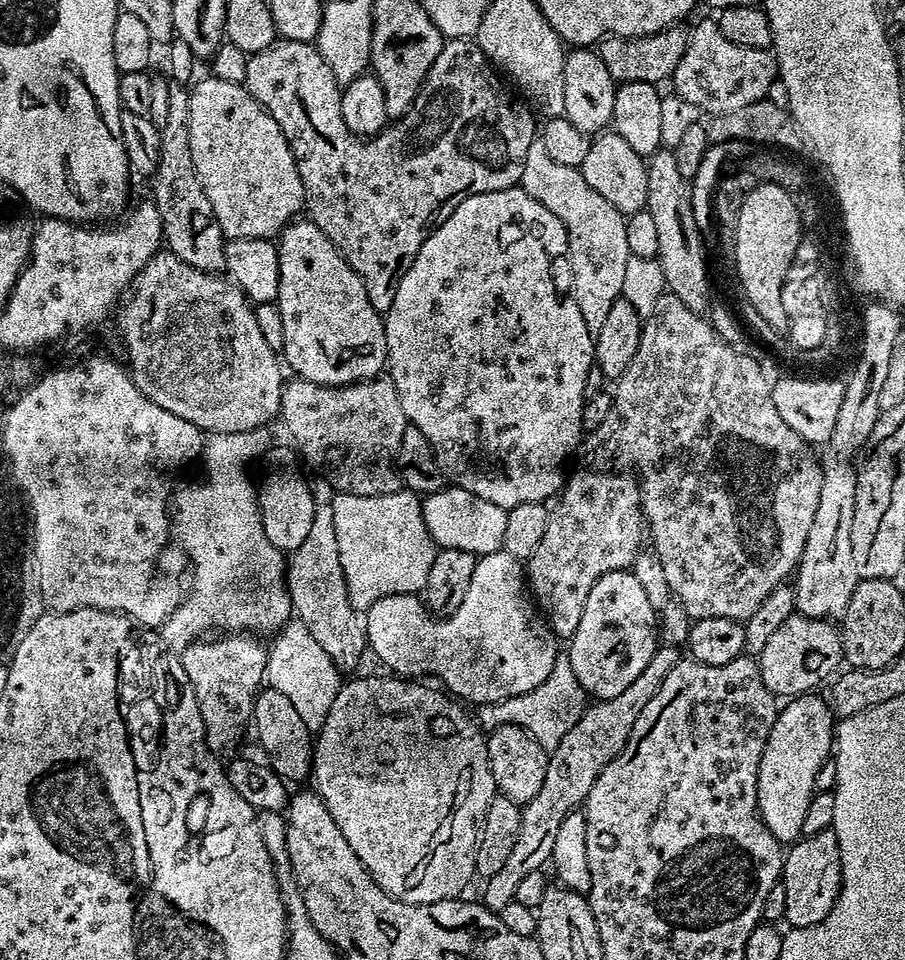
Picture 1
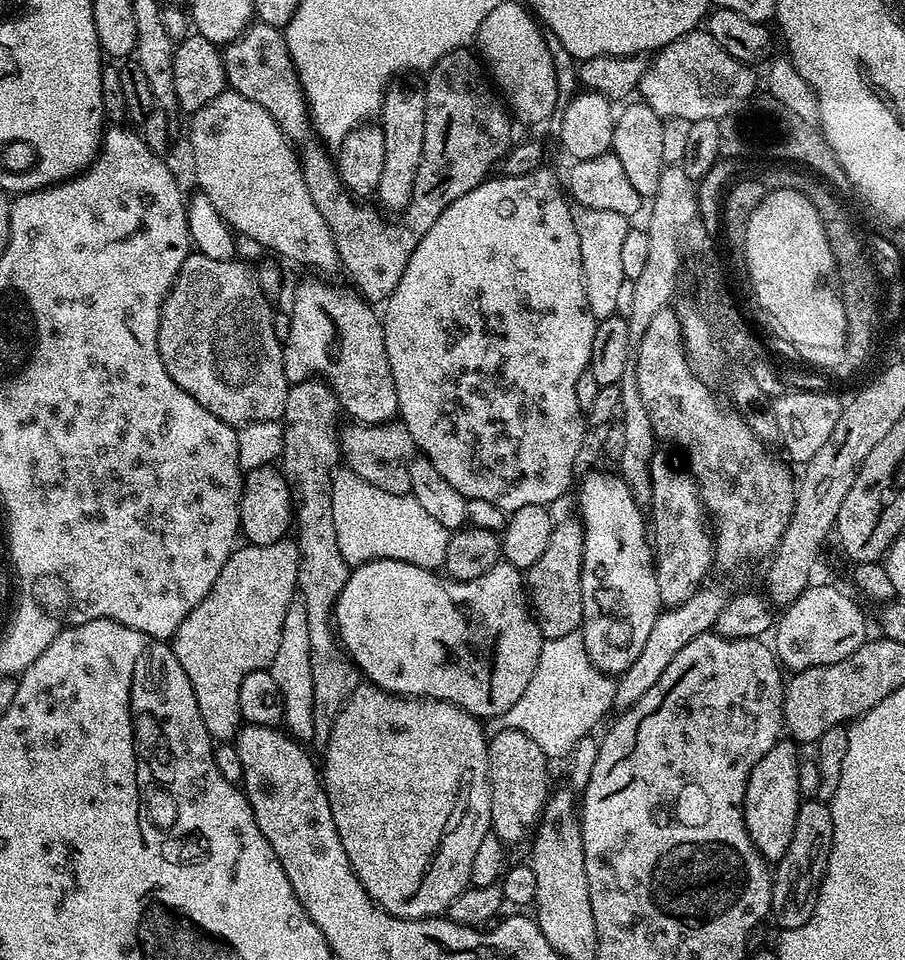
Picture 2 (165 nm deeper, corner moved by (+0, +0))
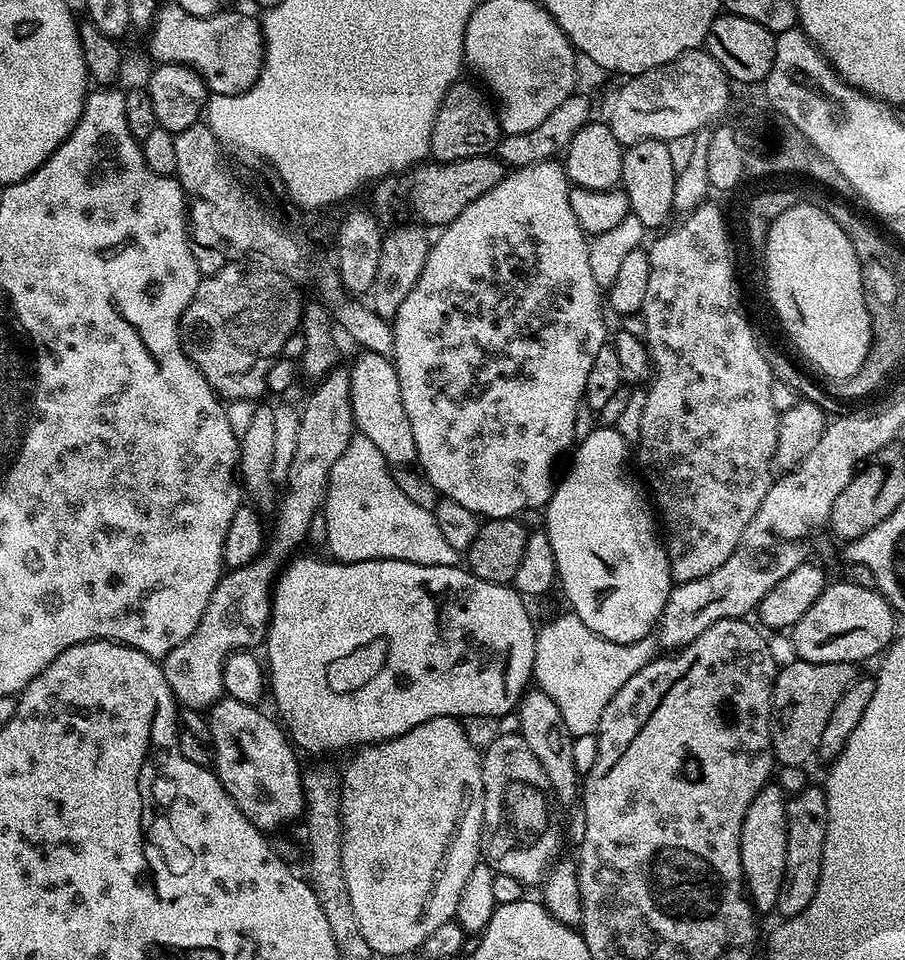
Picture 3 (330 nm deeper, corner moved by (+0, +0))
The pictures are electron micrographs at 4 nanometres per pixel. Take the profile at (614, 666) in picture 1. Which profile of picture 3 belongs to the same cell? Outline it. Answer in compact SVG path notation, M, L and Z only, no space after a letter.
M596 426L584 441L575 445L574 451L571 453L571 456L573 455L572 465L569 466L568 473L564 476L564 481L561 484L559 481L555 485L552 499L546 505L546 513L548 512L546 531L550 538L550 546L554 546L554 562L556 563L558 584L559 587L564 587L564 596L572 603L571 611L578 618L582 618L582 622L586 622L586 626L590 626L590 630L594 630L594 634L598 634L615 644L629 644L630 642L638 642L642 638L646 638L657 627L662 610L668 601L670 590L674 586L674 581L670 570L670 562L668 561L667 547L665 547L661 537L658 535L658 520L654 515L653 505L646 495L645 485L641 481L640 485L632 477L631 470L628 469L628 444L624 441L623 434L619 431L621 429L616 426Z

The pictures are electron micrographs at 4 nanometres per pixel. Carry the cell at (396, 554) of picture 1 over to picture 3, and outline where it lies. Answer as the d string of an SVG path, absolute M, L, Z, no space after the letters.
M353 435L350 446L346 448L342 458L334 464L331 471L328 493L324 499L322 520L324 516L324 536L328 539L331 559L337 562L353 564L363 560L401 560L414 562L422 566L450 566L459 565L461 553L454 550L454 546L446 543L442 530L438 530L435 511L418 506L410 502L402 490L398 490L396 477L390 471L386 458L382 458L382 450L370 442L370 438Z

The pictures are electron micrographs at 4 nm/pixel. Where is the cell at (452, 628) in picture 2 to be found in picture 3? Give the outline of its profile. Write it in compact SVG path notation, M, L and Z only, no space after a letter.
M300 556L289 559L283 565L282 571L276 578L276 583L272 590L272 619L268 622L268 634L266 637L266 649L268 648L268 660L266 656L266 672L270 677L270 700L276 703L275 715L282 725L287 737L301 753L309 752L312 758L324 758L327 752L340 752L343 748L351 749L353 746L363 746L366 744L378 744L382 740L393 740L418 726L422 722L430 722L430 718L439 716L451 716L453 718L465 718L464 716L492 716L499 718L509 715L513 711L513 702L519 701L529 687L533 679L532 667L534 666L534 646L536 645L537 625L532 625L532 620L528 617L528 608L525 597L521 596L515 588L506 584L495 584L494 582L482 582L477 576L469 572L467 567L451 564L450 566L422 566L414 562L402 562L401 560L363 560L346 564L337 562L331 558L319 560L316 556Z

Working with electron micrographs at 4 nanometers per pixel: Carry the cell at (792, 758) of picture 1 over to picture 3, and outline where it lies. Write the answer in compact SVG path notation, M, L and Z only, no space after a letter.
M769 782L750 802L740 835L740 857L744 887L757 913L776 912L778 890L782 890L782 878L786 874L786 838L788 837L788 800L776 782Z

